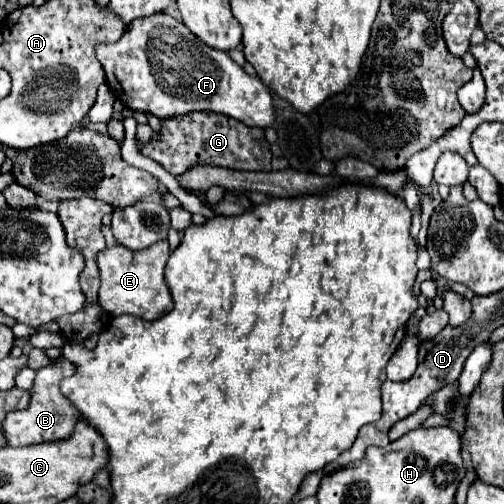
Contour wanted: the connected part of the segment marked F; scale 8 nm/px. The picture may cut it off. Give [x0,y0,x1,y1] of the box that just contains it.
[97,13,275,129]

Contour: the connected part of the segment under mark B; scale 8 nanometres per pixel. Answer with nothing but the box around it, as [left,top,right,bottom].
[3,357,77,447]

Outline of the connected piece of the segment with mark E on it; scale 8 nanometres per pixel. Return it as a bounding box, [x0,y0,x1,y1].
[97,241,173,321]

